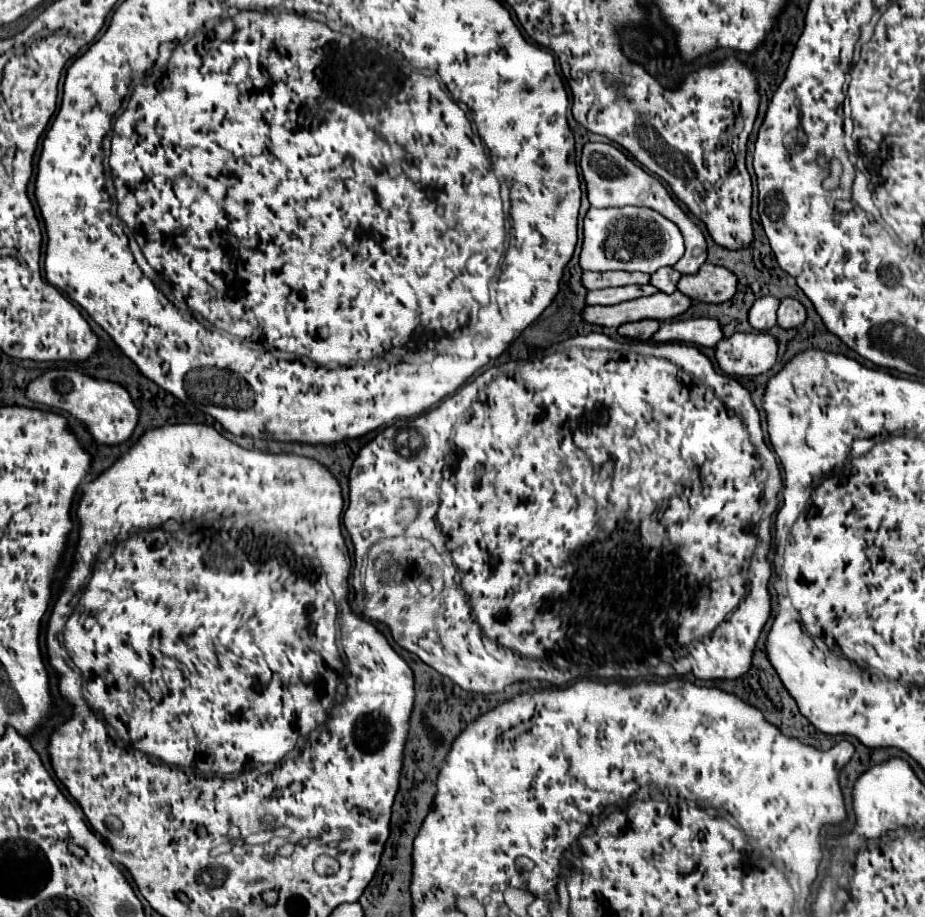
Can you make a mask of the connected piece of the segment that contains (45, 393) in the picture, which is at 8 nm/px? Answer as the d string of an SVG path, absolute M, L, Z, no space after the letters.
M51 369L43 373L39 379L27 385L25 395L33 403L41 403L45 407L67 411L101 445L119 445L127 441L139 417L139 409L135 407L133 399L121 385L109 383L109 381L95 381L73 369Z

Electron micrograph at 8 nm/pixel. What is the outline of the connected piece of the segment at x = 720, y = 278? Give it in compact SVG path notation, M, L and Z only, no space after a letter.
M701 265L695 277L681 277L677 289L693 301L725 303L735 295L737 277L717 265Z

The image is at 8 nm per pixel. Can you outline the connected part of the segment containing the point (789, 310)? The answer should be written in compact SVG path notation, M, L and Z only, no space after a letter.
M781 299L777 309L777 325L783 329L795 329L805 323L805 307L795 299Z

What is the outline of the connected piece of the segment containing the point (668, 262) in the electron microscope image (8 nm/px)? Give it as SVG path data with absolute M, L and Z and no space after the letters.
M591 207L583 221L585 239L579 257L581 269L587 271L641 271L655 273L659 267L675 265L683 255L683 237L677 225L645 207L595 209Z

